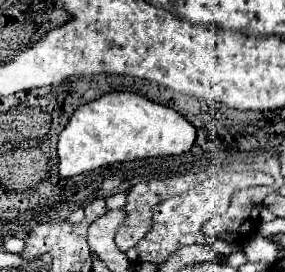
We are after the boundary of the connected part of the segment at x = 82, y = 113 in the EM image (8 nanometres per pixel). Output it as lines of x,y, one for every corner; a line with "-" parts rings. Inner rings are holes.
108,92
98,100
92,100
92,102
78,106
74,110
70,122
62,130
62,134
58,138
60,176
70,178
70,176
84,174
88,170
96,170
96,168
106,166
106,164
126,162
126,160
136,160
136,158
142,160
142,158
154,158
154,156
182,154
182,152
192,148
194,138
196,138
194,126
186,118
182,118
176,110
166,108
162,104
156,104
156,102
150,102
134,92

